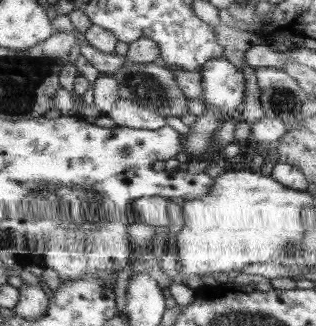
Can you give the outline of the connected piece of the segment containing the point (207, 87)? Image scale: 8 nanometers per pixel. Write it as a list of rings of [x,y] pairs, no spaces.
[[[225,56],[208,61],[200,70],[204,100],[208,107],[224,113],[224,119],[237,115],[243,108],[246,95],[245,74]]]

